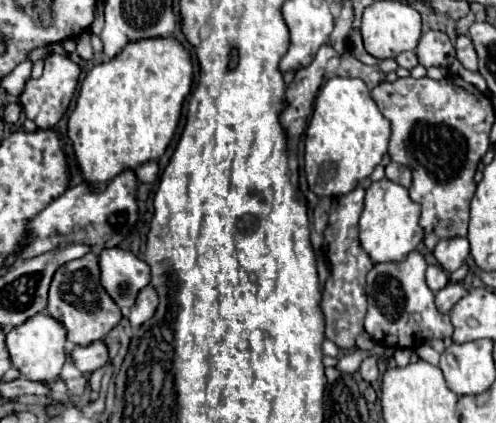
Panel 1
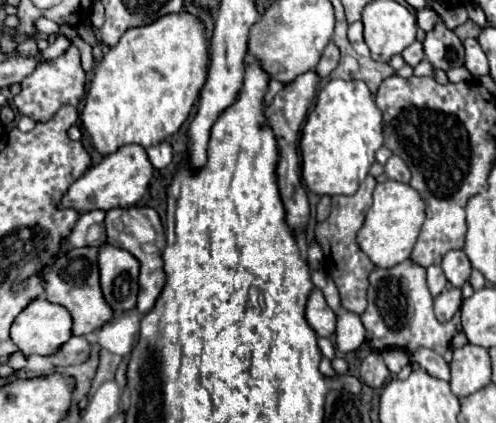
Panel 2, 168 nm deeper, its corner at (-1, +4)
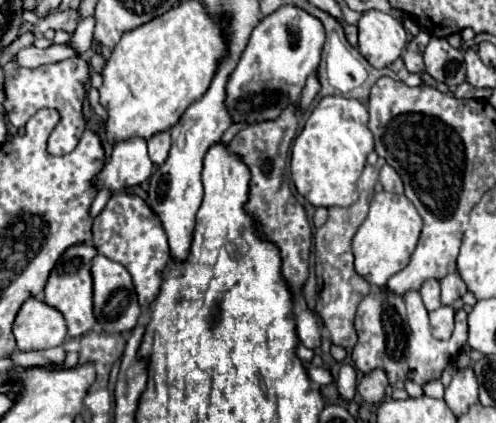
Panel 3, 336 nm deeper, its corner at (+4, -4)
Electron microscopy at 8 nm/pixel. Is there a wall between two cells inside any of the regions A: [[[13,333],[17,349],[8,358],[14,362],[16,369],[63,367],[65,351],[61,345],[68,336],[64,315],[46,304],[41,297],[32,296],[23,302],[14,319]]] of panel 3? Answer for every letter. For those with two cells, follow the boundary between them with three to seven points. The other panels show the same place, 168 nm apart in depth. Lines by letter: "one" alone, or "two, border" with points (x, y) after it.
A: two, border (60, 346), (28, 351), (17, 349)

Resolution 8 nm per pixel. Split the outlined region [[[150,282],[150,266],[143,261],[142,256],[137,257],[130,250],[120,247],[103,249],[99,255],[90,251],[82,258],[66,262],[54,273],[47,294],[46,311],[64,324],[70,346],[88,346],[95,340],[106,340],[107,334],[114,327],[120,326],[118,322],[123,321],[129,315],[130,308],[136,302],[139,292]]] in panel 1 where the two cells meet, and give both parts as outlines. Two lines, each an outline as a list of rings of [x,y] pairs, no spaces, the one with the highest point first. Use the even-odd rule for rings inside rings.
[[[114,247],[99,252],[99,272],[102,287],[111,300],[120,307],[125,319],[129,315],[131,306],[136,302],[139,292],[151,282],[150,266],[143,261],[142,256],[137,257],[130,250]]]
[[[94,251],[60,266],[54,273],[47,296],[46,311],[64,324],[70,346],[88,346],[95,340],[106,340],[107,334],[120,326],[120,320],[124,320],[120,307],[102,287],[99,255]]]

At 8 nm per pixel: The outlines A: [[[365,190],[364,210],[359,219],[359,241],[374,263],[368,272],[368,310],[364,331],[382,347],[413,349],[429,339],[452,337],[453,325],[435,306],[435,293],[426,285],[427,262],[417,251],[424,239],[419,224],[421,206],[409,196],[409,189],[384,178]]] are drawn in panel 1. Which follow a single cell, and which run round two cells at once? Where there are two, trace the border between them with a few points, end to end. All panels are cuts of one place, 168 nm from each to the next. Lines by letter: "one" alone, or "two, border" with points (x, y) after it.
A: two, border (416, 250), (414, 249), (401, 261), (374, 263)

